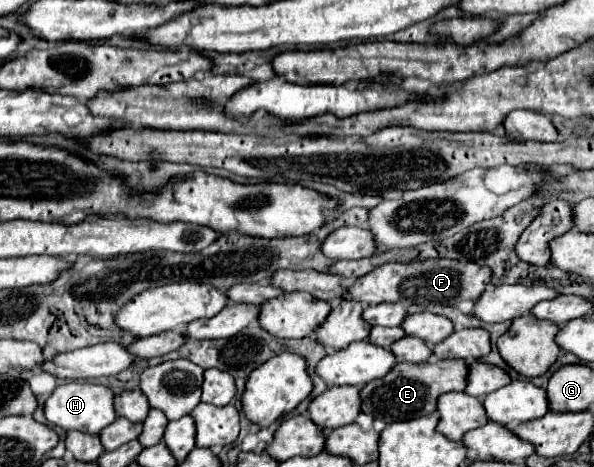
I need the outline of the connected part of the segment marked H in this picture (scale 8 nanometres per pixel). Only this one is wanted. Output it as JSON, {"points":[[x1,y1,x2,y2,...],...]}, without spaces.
{"points":[[66,383,54,389,50,399,44,405,44,415,48,423,58,425,66,431,78,429,84,433,100,433,106,425,116,421,116,411,114,411,114,393,106,385,94,385,94,383]]}

